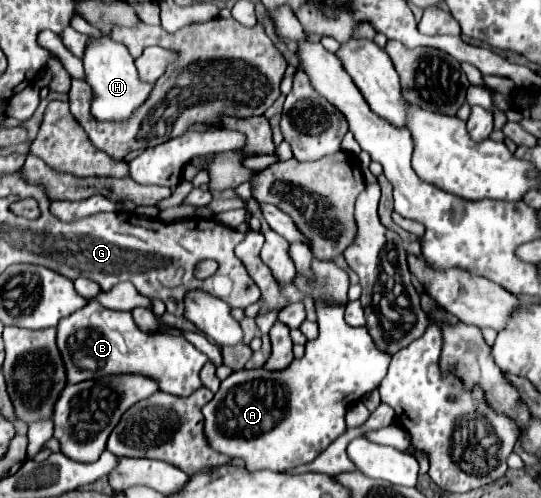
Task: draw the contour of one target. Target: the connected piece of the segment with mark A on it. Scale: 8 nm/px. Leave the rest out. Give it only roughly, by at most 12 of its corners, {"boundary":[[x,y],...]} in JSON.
{"boundary":[[344,306],[282,372],[236,370],[202,408],[216,452],[312,462],[392,356]]}

